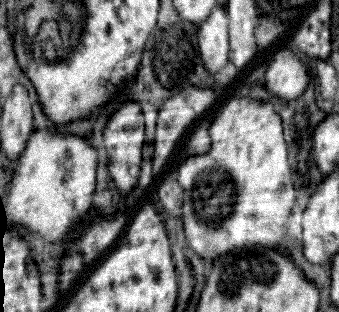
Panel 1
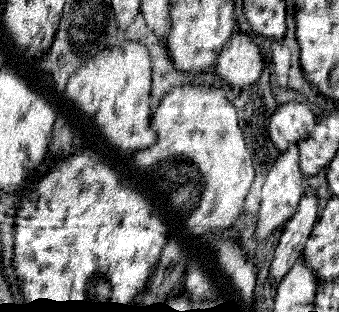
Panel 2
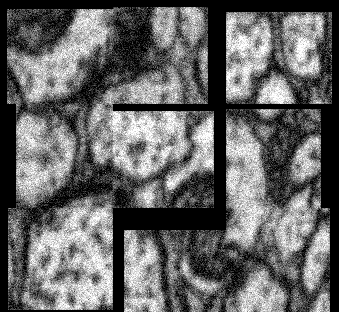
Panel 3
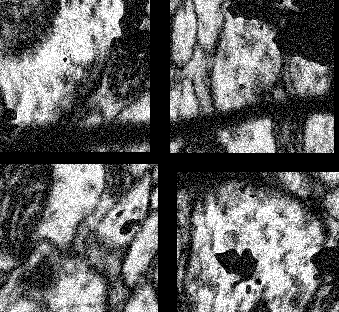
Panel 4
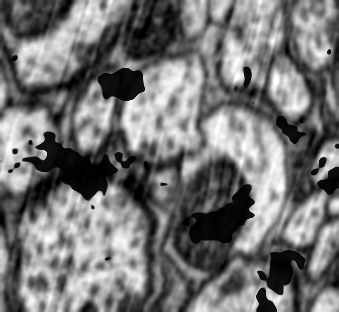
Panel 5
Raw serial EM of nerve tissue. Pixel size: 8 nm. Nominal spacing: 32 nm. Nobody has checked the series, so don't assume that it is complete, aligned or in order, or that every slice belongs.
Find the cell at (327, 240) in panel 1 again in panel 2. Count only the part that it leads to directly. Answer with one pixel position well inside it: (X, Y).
(283, 188)

